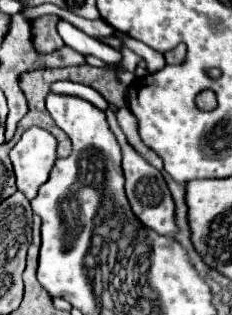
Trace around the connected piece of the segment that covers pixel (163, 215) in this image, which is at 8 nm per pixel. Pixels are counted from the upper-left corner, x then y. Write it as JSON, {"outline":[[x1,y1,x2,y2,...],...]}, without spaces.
{"outline":[[108,108,106,110,106,118,108,118,108,124,110,124,110,130,114,132,120,148,122,148,122,168,124,168,124,176,126,176,126,196,130,200,130,206,132,206,132,212,146,224,150,226,152,230,160,232,160,234,174,234,178,230,176,226,176,220,174,220,174,200,172,200,172,194,166,186,166,180,162,176,162,172,158,172,152,164,148,164,126,140,124,132,120,130,118,122,116,122,116,110,114,108]]}

